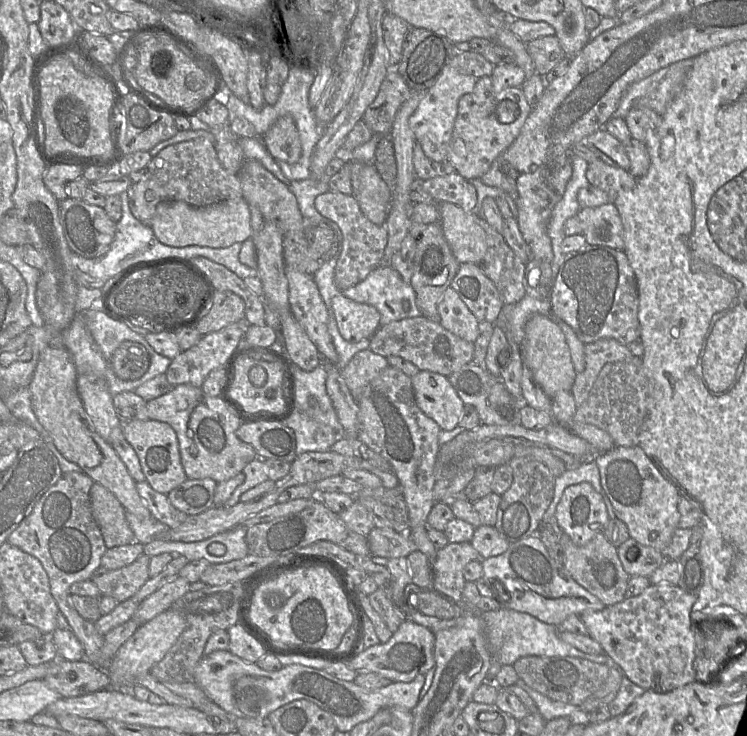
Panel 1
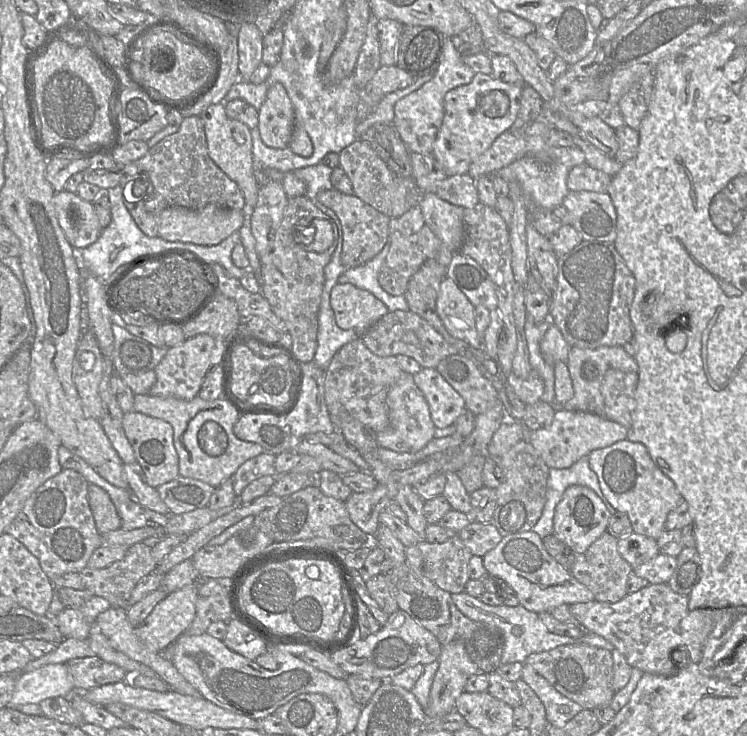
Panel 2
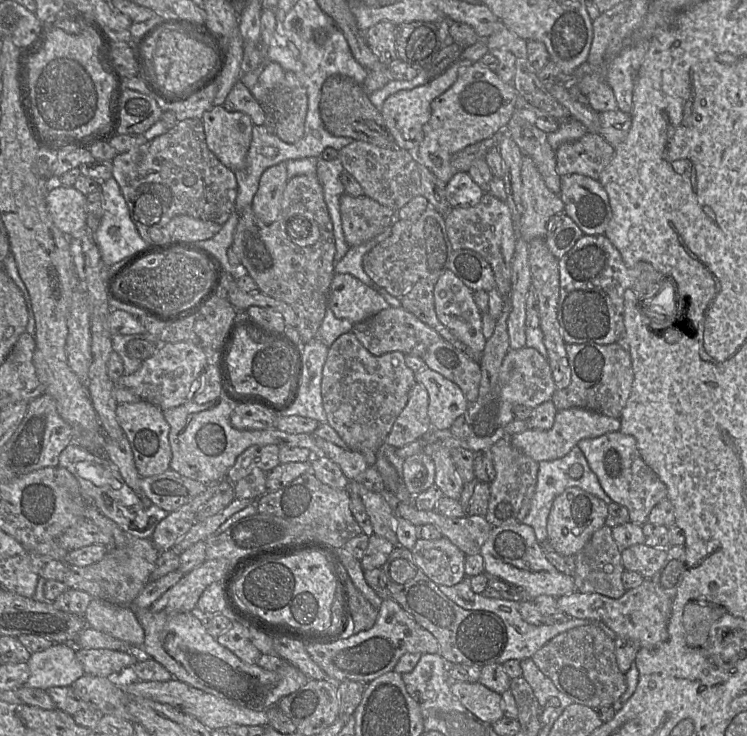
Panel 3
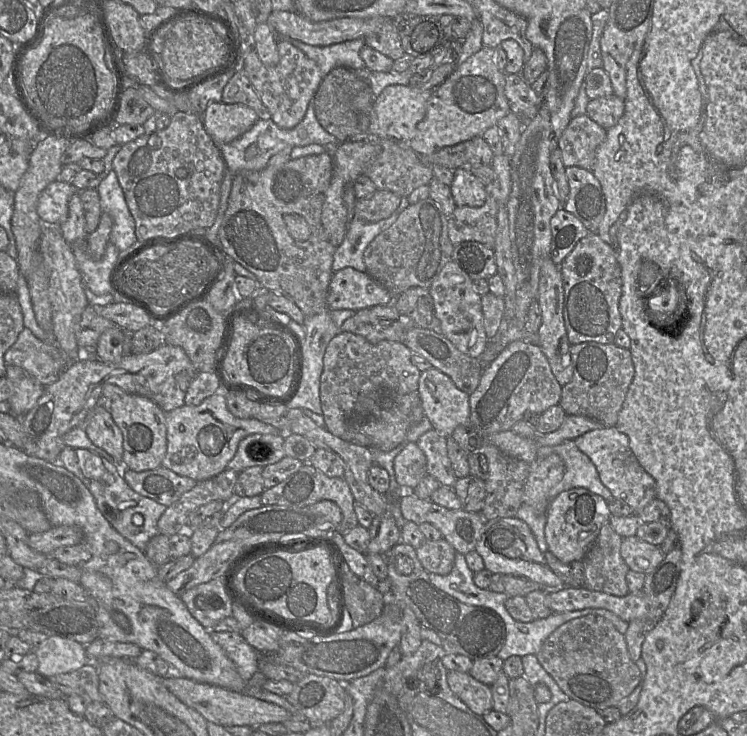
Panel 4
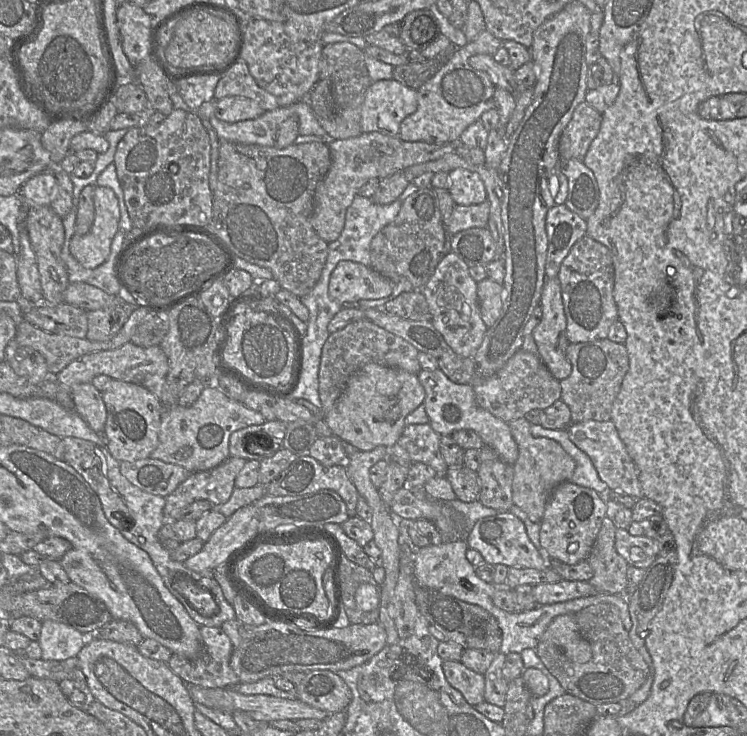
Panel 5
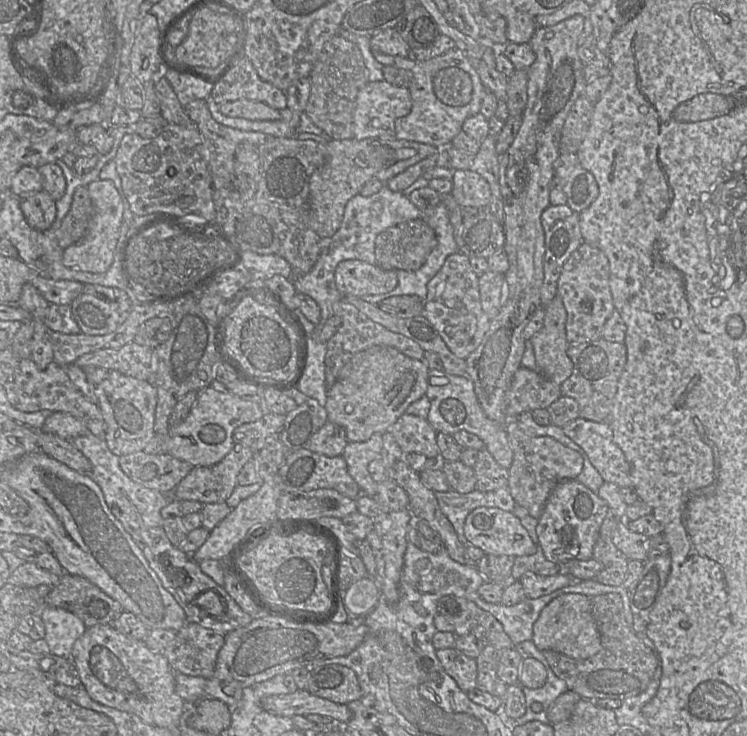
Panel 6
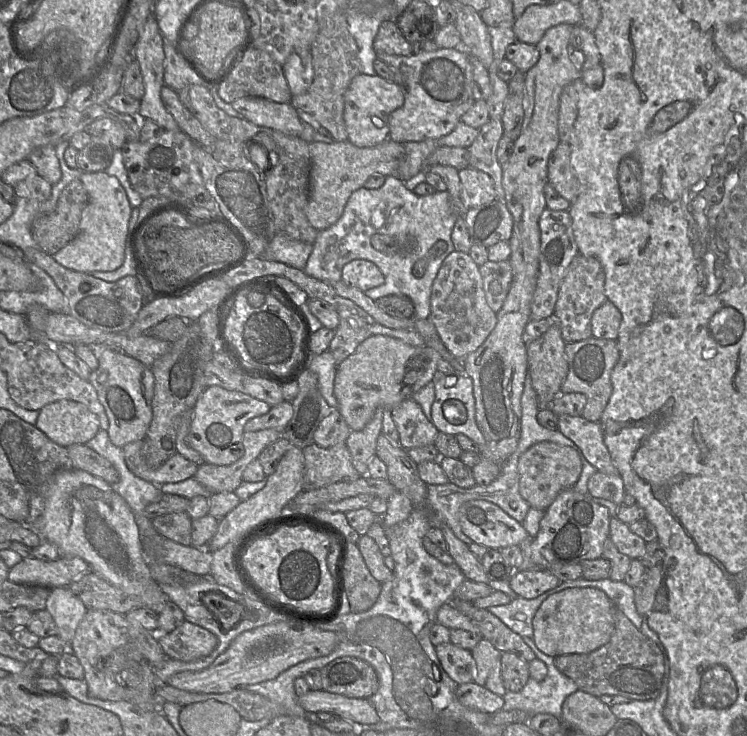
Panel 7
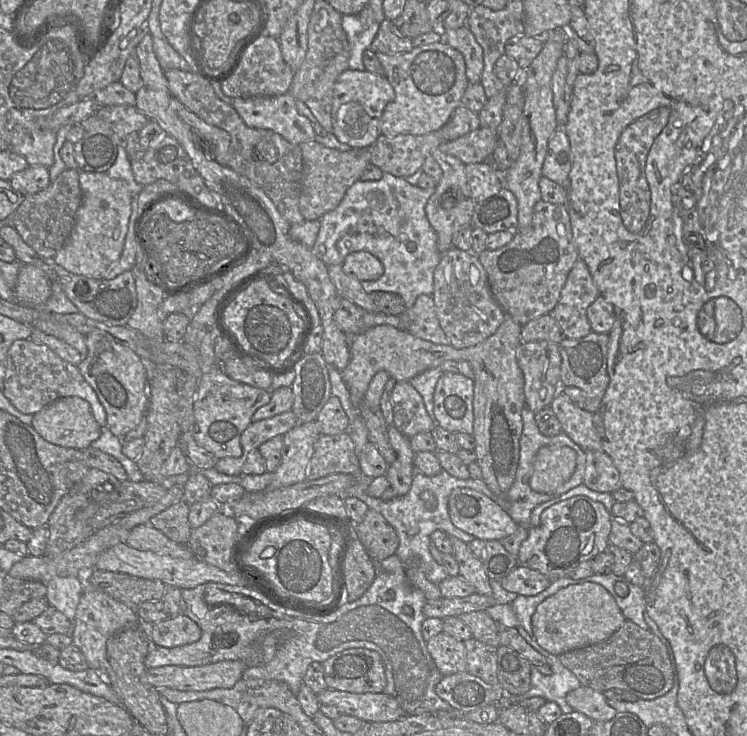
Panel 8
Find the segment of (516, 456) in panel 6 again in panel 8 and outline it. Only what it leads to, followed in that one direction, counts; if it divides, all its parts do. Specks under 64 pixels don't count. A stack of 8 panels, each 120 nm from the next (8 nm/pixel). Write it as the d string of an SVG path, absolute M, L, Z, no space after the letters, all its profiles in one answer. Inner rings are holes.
M542 446L533 458L530 488L538 493L555 493L574 473L576 459L576 452L568 446Z

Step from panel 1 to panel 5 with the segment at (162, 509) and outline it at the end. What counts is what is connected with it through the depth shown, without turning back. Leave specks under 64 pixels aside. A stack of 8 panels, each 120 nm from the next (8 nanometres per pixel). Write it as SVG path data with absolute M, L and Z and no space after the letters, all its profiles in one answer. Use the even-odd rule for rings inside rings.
M81 383L72 388L75 411L95 432L104 432L107 409L102 398L101 391L92 383Z

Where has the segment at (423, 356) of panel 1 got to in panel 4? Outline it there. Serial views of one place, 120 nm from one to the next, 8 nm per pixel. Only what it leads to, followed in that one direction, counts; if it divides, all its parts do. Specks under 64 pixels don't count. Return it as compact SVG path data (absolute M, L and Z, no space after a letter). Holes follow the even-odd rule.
M377 305L356 311L344 321L341 331L364 337L371 343L383 340L402 342L414 323L402 316L394 305Z

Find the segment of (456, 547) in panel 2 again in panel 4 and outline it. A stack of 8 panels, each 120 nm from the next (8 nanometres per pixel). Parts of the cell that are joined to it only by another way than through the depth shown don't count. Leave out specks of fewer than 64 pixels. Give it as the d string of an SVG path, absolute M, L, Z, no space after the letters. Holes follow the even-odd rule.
M444 539L426 541L416 548L417 557L428 573L448 575L454 566L456 550Z

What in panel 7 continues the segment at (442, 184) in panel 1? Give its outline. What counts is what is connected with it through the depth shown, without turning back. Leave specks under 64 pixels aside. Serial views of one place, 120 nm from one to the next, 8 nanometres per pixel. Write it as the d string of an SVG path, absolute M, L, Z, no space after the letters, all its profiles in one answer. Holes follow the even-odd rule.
M468 167L458 171L458 176L461 183L461 200L466 209L479 207L496 199L493 180L487 173Z

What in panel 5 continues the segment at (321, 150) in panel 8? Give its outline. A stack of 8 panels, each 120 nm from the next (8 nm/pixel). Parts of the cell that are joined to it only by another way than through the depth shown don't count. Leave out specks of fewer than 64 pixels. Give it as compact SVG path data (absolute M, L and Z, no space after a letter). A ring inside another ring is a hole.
M370 132L348 139L334 139L329 144L329 149L331 166L315 189L311 217L314 230L327 243L337 240L341 235L346 211L357 196L358 189L368 179L373 177L383 179L397 172L403 172L410 166L438 160L455 152L455 143L407 142L399 137Z

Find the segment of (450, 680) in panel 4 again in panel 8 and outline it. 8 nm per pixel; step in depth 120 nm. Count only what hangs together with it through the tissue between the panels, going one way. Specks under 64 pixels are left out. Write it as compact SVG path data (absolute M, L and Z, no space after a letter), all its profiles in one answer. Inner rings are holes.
M444 631L426 642L427 650L443 676L467 672L464 642Z

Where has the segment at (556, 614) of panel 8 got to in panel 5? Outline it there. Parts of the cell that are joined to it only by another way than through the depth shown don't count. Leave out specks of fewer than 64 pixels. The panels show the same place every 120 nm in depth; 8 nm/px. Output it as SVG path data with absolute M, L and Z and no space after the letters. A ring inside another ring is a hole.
M575 614L557 616L541 637L541 642L552 643L575 663L586 663L592 658L592 648L579 633Z

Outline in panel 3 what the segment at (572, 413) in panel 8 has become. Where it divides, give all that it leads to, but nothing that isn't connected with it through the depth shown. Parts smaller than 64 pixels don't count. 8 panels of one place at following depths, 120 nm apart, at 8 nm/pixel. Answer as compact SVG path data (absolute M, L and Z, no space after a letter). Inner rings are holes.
M613 432L594 439L583 439L577 446L605 493L614 503L627 508L630 522L643 526L648 522L652 509L667 499L665 484L642 459L634 437Z

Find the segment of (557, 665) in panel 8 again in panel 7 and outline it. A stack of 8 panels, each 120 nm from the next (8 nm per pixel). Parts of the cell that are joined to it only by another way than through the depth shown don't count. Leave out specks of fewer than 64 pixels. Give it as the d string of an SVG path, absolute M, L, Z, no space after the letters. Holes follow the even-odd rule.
M523 636L522 639L536 657L546 664L548 672L540 682L530 677L520 691L507 691L503 696L504 704L501 710L522 710L530 716L546 713L561 718L564 700L577 691L578 687L557 669L554 658L542 652L533 638Z

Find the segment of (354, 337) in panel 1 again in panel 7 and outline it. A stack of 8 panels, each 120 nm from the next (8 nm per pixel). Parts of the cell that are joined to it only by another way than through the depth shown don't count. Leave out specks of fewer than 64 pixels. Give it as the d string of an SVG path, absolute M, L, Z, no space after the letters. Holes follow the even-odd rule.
M355 259L344 265L341 280L347 286L365 292L381 286L385 281L385 277L373 262L364 259Z

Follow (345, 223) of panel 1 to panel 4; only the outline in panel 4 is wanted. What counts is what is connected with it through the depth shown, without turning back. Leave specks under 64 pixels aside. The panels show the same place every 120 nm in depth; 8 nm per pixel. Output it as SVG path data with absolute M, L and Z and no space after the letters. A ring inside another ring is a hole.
M376 190L370 197L356 200L353 218L367 222L386 219L399 208L401 198L388 190Z

